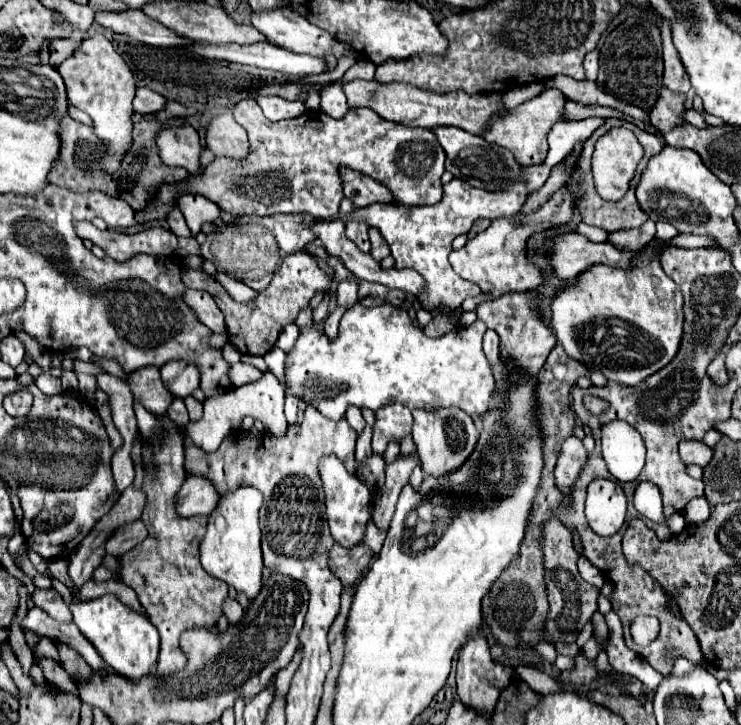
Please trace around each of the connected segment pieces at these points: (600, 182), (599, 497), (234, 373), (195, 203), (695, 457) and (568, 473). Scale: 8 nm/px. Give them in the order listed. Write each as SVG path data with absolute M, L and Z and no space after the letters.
M617 126L617 128L611 128L605 136L601 136L595 144L595 152L591 158L591 170L593 170L597 194L611 202L621 200L631 186L635 168L641 162L641 158L643 158L643 146L639 144L639 140L635 138L635 134L629 128Z
M593 480L587 488L585 516L593 532L613 536L625 522L627 500L623 488L611 480Z
M237 362L237 364L231 364L231 382L235 386L243 386L243 384L249 384L249 382L255 382L259 378L263 378L263 370L251 366L251 364L245 364L245 362Z
M185 194L185 196L181 196L177 206L183 212L183 216L187 220L187 226L193 232L193 236L201 232L203 224L219 220L219 212L221 212L219 208L213 206L211 200L207 200L205 196L199 196L199 194Z
M685 440L683 444L679 444L679 454L683 456L683 460L687 460L687 464L707 466L713 460L713 448L695 440Z
M575 436L567 438L559 450L559 458L555 466L555 480L559 484L559 490L571 494L573 484L579 478L585 462L587 462L587 450L583 448L583 442Z

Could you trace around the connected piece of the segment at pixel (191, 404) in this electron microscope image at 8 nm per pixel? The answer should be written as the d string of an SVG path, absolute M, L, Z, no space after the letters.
M187 396L185 398L185 406L189 410L189 418L191 420L199 420L201 418L201 412L203 412L203 404L201 402L197 402L193 396Z

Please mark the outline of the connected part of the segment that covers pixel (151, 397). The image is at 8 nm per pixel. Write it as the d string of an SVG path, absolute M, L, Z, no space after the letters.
M145 366L129 372L125 382L131 388L135 402L141 402L149 412L159 416L167 412L173 396L163 388L163 382L159 380L159 370L155 366Z

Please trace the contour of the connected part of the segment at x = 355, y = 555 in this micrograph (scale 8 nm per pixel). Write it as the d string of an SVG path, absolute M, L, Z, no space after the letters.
M357 544L349 550L343 546L337 546L331 550L331 568L341 578L343 586L349 586L357 582L363 570L367 570L371 558L373 558L373 552L365 544Z

